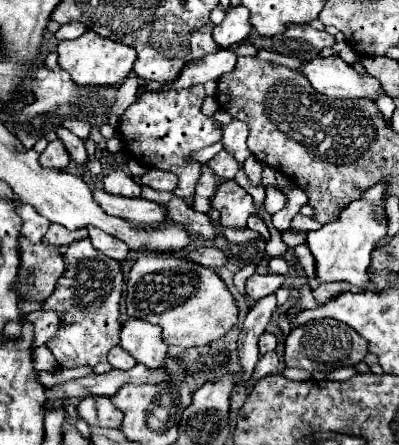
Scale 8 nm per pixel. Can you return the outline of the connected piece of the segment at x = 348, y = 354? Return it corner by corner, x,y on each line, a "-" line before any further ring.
324,318
290,330
290,334
286,336
284,366
302,368
306,372
330,374
338,368
356,366
358,362
364,362
366,354
368,354
368,342
362,336
358,336
348,324
336,322
332,318

